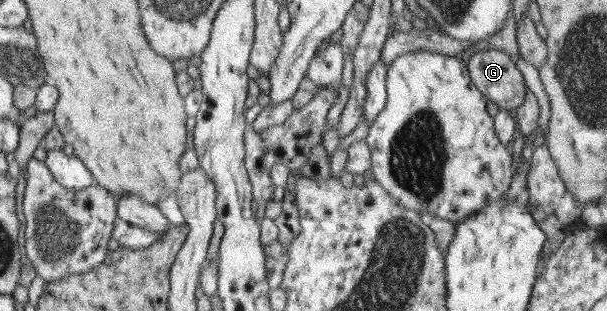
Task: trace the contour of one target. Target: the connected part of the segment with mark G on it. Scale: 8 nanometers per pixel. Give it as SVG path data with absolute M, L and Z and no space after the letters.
M495 49L478 51L470 57L467 68L472 83L500 110L514 113L523 104L528 88L506 53Z

